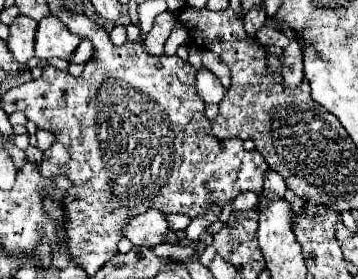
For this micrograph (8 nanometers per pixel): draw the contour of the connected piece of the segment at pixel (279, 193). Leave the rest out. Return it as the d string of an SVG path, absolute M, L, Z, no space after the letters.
M268 169L264 173L264 191L262 191L262 195L268 197L268 199L282 199L284 191L286 191L284 179L276 171Z

